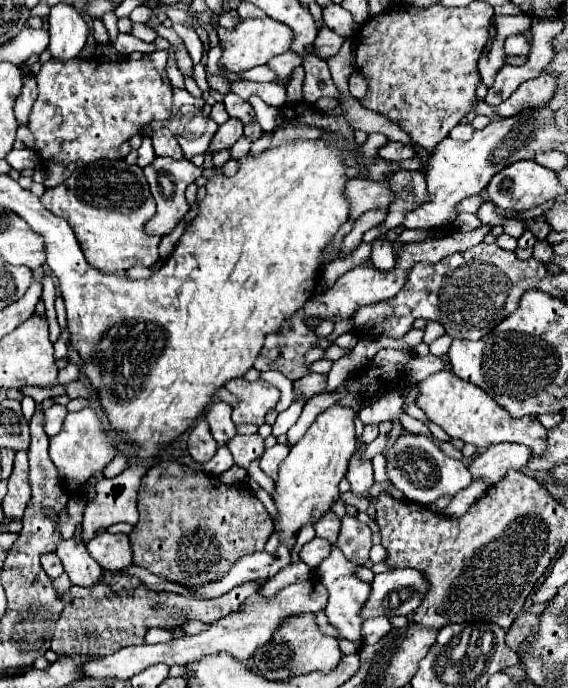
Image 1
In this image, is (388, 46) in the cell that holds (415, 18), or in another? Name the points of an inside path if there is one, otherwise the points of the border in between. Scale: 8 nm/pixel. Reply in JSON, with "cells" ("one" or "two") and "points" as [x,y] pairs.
{"cells":"one","points":[[417,29]]}

